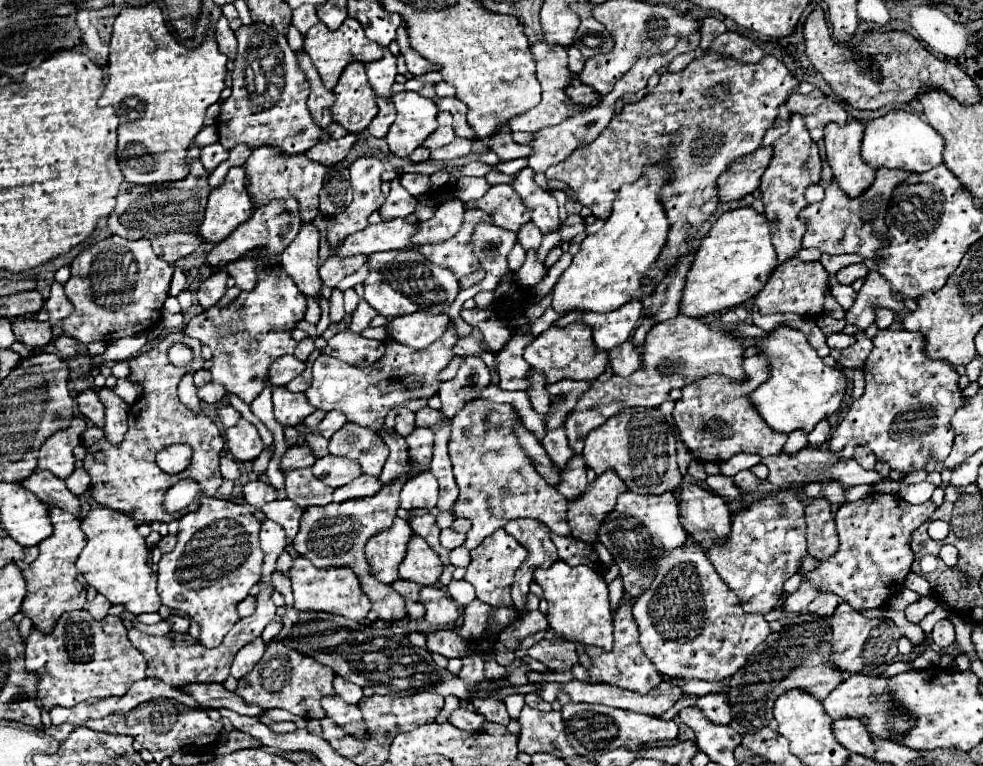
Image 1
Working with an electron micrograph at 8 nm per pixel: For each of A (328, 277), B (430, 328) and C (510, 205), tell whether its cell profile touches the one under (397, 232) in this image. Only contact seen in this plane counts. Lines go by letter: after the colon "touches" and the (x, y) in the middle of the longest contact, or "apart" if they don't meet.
A: touches (352, 255)
B: apart
C: apart

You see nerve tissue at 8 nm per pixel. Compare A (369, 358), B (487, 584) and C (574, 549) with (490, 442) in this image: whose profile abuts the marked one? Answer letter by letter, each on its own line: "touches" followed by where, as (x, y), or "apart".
A: apart
B: touches (486, 537)
C: touches (559, 534)

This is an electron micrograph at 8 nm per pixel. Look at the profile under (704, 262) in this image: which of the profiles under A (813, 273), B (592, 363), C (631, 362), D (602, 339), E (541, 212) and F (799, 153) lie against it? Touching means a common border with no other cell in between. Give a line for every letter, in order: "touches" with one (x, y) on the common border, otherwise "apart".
A: touches (763, 286)
B: apart
C: apart
D: apart
E: apart
F: touches (772, 235)

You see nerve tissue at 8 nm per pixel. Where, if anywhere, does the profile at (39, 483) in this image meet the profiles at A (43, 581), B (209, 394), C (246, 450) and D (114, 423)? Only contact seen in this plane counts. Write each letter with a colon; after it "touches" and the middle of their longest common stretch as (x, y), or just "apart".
A: touches (64, 509)
B: apart
C: apart
D: apart

